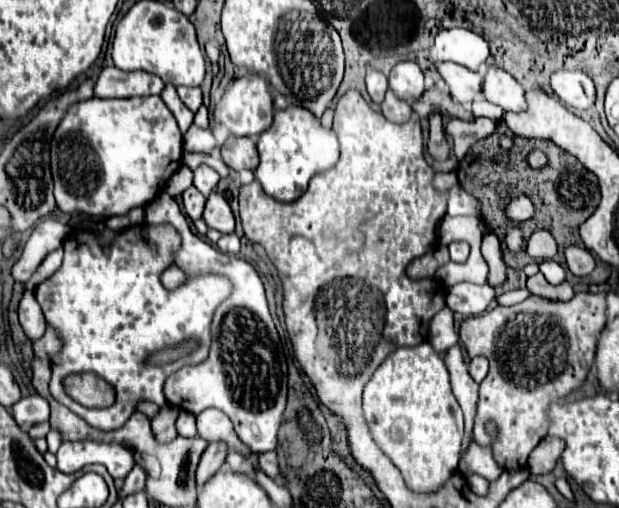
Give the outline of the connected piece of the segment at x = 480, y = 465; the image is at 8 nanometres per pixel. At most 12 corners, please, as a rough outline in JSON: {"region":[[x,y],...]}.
{"region":[[472,443],[466,467],[488,481],[502,475],[488,447]]}

